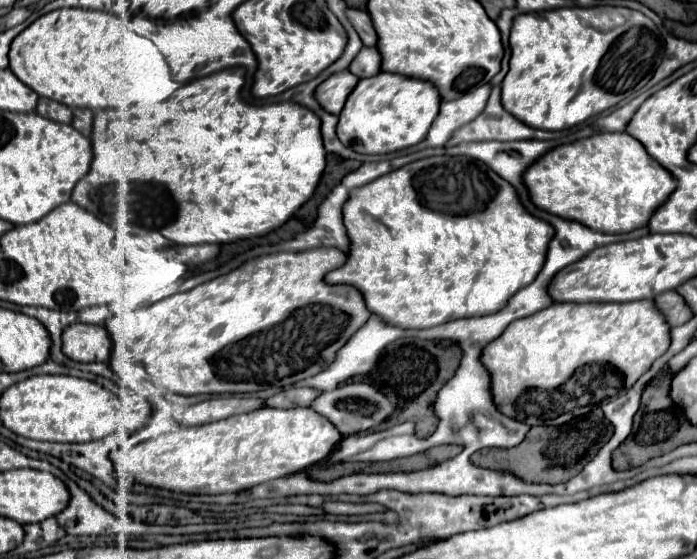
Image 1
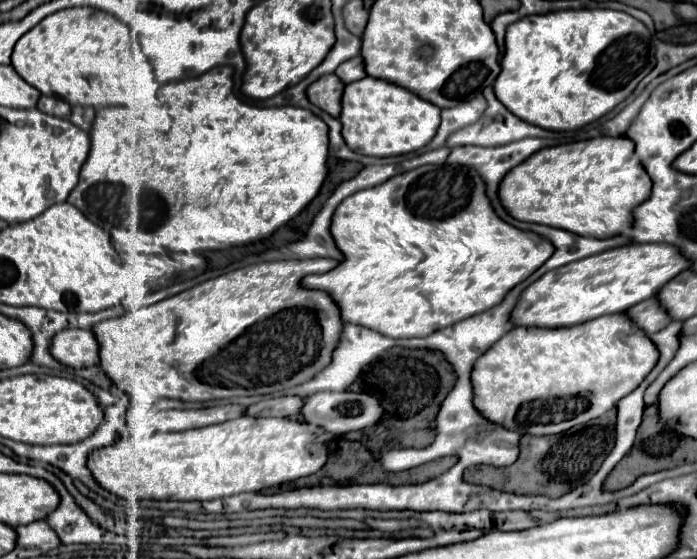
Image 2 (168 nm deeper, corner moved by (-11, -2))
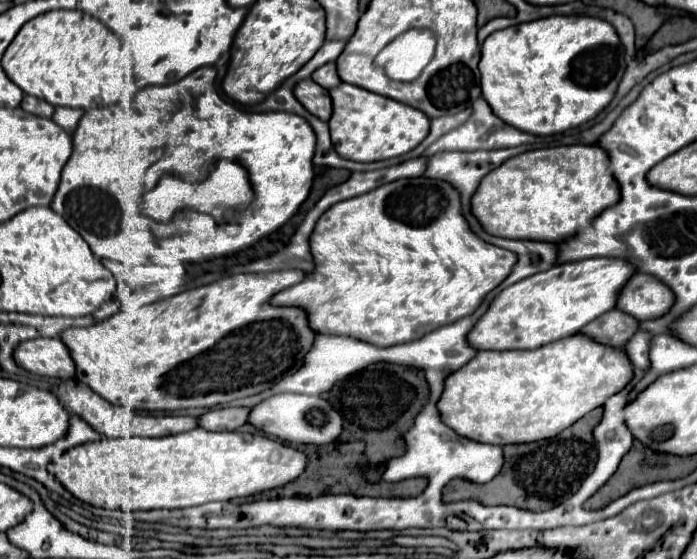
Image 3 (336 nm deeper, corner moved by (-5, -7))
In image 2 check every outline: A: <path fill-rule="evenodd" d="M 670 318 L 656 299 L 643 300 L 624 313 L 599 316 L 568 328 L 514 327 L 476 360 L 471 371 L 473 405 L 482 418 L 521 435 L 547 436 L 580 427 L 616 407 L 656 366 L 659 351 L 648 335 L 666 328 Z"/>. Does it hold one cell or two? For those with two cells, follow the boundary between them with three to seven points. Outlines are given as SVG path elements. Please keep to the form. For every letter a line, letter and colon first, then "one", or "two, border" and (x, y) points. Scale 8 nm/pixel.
A: two, border (624, 312), (635, 325), (647, 335)

